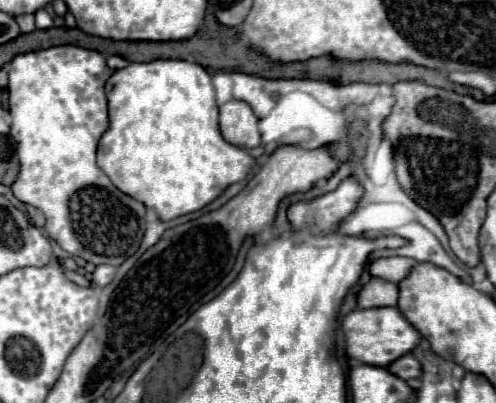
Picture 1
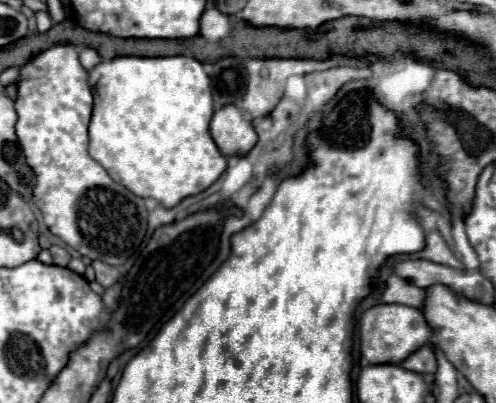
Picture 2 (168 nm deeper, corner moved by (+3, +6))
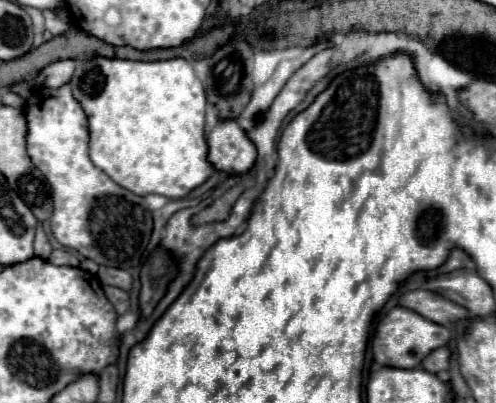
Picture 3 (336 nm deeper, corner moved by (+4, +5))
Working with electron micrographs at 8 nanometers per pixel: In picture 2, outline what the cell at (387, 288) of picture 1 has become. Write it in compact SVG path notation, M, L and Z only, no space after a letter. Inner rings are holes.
M395 274L387 278L387 286L381 294L381 302L395 302L395 304L405 304L413 308L421 308L423 298L425 298L423 288L415 288L413 284L407 284L407 280Z

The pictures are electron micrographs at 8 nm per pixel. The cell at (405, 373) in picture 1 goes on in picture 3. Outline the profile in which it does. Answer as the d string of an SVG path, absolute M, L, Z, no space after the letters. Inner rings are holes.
M448 347L436 349L434 353L430 353L430 357L426 357L426 361L422 361L422 367L430 373L448 371L448 367L450 367L450 349Z

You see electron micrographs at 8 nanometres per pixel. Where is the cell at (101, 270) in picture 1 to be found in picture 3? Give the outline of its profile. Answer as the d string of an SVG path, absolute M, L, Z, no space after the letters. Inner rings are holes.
M100 267L98 279L102 281L102 285L114 285L114 287L124 289L124 291L130 291L132 289L132 275L128 271L124 271L124 269Z

